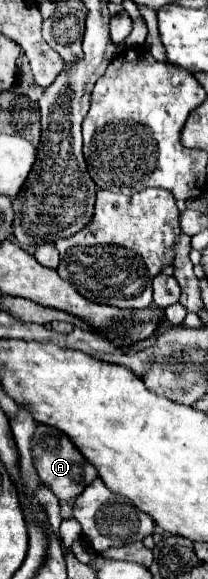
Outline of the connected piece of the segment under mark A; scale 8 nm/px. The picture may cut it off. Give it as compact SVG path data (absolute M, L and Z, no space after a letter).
M38 424L34 438L32 438L32 454L34 454L34 464L38 470L40 480L58 496L62 502L72 502L76 496L82 494L82 490L96 478L94 466L90 466L84 456L76 450L76 446L66 438L56 428Z

